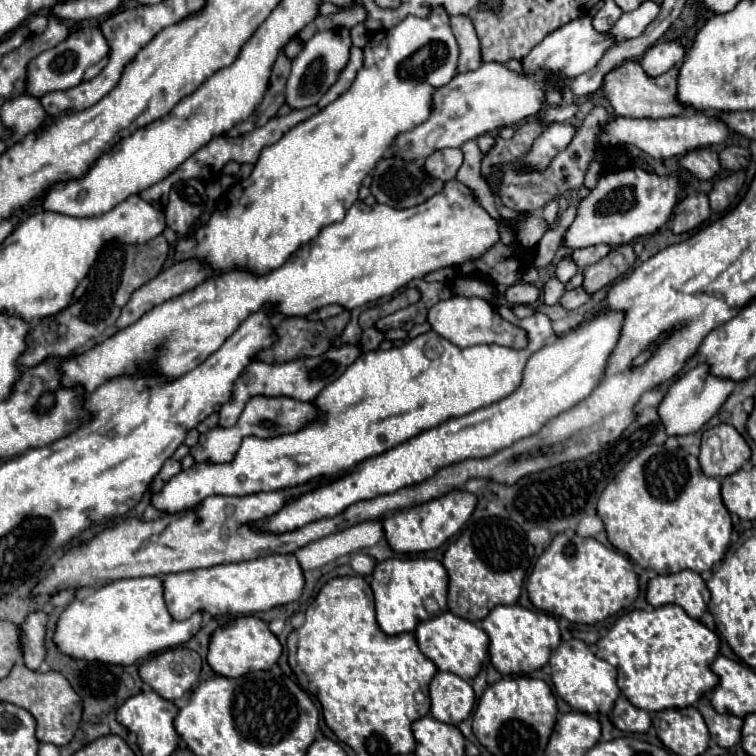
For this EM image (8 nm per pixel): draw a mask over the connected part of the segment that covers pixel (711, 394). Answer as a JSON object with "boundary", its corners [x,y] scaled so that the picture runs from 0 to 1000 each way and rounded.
{"boundary":[[[922,481],[919,487],[906,492],[882,513],[882,519],[877,521],[877,529],[869,537],[869,548],[874,553],[874,561],[882,577],[906,577],[906,574],[922,571],[956,537],[956,532],[970,519],[970,513],[972,513],[972,505],[940,497],[935,481]]]}

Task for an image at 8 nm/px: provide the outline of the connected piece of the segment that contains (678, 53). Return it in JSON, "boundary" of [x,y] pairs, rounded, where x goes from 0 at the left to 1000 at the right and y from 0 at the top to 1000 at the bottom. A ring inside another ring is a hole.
{"boundary":[[[880,53],[864,58],[848,77],[848,87],[858,101],[872,101],[898,85],[906,74],[906,63],[898,56]]]}

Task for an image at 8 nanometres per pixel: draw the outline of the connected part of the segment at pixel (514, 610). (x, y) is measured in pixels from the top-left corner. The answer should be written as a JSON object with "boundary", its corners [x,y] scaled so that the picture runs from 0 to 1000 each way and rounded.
{"boundary":[[[683,799],[655,802],[647,815],[636,823],[639,833],[647,839],[647,868],[652,881],[665,892],[702,892],[718,884],[729,862],[742,852],[742,833],[729,812],[705,808]]]}

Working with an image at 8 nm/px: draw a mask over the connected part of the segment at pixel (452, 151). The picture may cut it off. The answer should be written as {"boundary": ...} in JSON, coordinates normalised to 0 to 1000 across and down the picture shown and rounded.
{"boundary":[[[589,196],[578,198],[562,212],[562,228],[570,235],[591,241],[602,235],[610,217],[612,217],[612,201],[607,196]]]}

